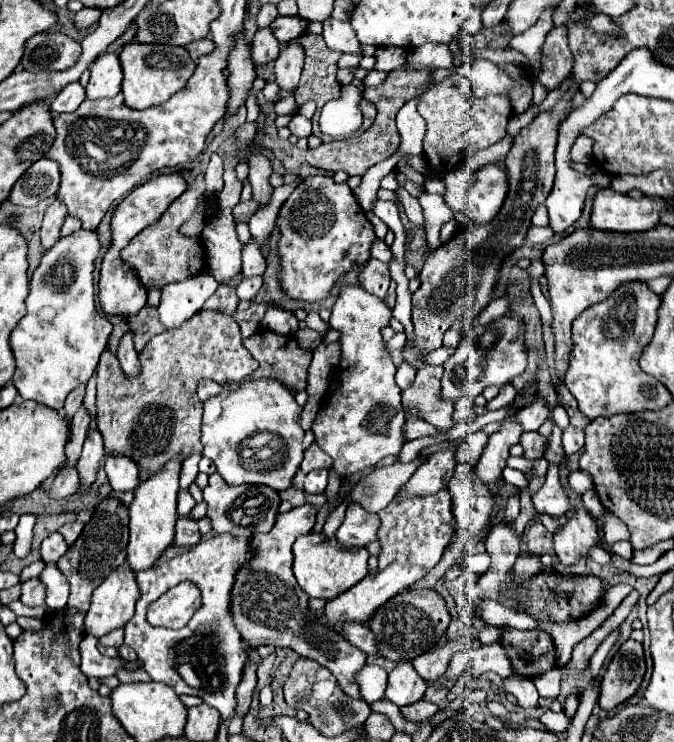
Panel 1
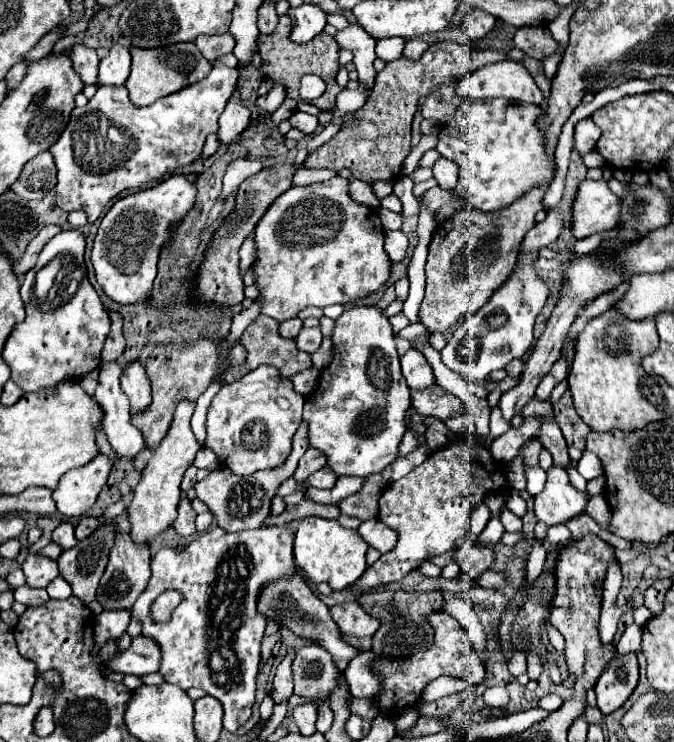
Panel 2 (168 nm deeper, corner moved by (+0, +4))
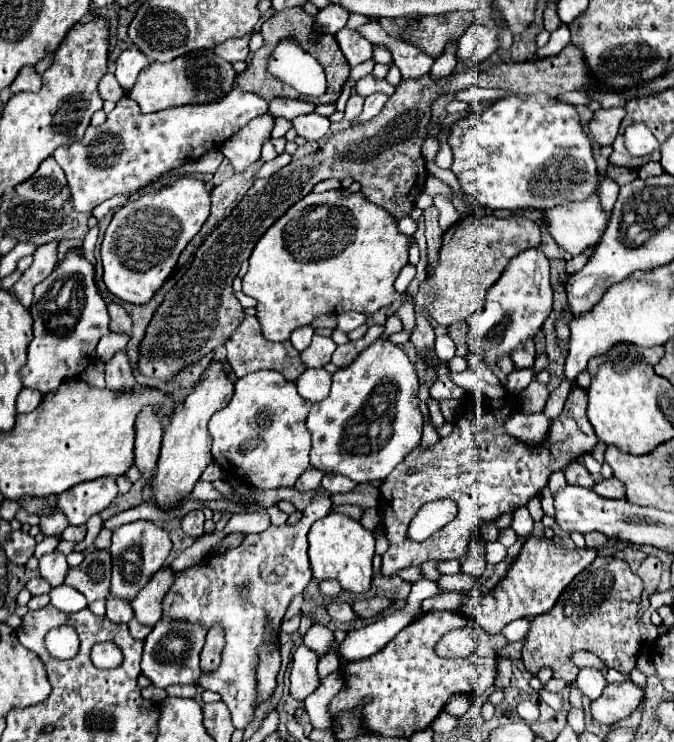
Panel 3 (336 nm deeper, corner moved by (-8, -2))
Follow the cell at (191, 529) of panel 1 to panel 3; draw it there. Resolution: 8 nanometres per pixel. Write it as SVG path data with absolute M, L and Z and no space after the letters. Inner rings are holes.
M195 509L195 511L189 511L187 515L181 517L181 527L185 531L185 535L197 539L203 535L203 523L205 523L205 517L203 517L203 511L201 509Z

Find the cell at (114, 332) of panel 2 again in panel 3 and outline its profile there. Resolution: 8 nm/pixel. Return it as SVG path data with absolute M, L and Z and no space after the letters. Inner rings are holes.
M113 303L113 305L109 307L109 317L111 317L109 329L111 329L113 333L131 333L131 331L127 331L127 329L131 329L131 317L127 315L127 311L125 311L121 305Z

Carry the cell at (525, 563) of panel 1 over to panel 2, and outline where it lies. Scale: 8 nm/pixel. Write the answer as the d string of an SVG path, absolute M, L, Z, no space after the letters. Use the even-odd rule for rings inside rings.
M489 571L489 573L483 573L483 577L477 577L475 579L481 587L487 587L487 589L501 589L505 579L501 573L495 573L495 571Z

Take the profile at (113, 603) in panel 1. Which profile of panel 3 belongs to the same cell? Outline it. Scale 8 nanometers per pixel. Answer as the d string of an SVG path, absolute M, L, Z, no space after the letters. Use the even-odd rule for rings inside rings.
M135 521L115 529L113 543L109 547L109 553L113 557L111 595L131 603L137 597L137 593L151 581L151 577L165 565L169 551L171 551L171 541L167 531L151 521Z

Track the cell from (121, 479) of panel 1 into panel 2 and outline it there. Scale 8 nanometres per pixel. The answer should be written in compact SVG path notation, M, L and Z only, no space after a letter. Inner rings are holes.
M101 361L95 401L103 405L103 429L111 447L121 459L135 459L145 441L139 429L135 429L135 425L129 421L129 399L119 385L121 373L123 367L119 363Z

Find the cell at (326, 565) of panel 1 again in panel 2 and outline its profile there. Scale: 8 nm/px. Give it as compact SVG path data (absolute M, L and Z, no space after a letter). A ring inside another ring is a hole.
M305 517L299 523L295 533L295 561L305 571L309 581L329 583L333 591L341 591L351 587L367 569L365 553L369 545L363 541L357 529L345 529L337 521L321 519L321 517Z

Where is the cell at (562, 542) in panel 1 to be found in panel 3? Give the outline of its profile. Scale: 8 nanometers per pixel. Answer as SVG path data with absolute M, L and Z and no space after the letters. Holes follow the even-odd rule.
M597 557L587 571L581 571L571 581L571 587L563 591L551 611L531 621L529 637L523 643L523 665L533 675L537 675L539 669L549 667L555 679L571 683L579 673L571 661L571 653L585 649L595 653L605 667L629 675L635 665L635 653L641 649L637 625L641 591L643 581L631 571L627 561L617 557Z

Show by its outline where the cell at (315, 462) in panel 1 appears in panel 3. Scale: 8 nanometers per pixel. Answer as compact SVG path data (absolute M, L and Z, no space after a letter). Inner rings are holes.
M307 467L307 471L297 479L295 483L295 489L297 491L315 491L323 479L325 471L319 471L315 467Z

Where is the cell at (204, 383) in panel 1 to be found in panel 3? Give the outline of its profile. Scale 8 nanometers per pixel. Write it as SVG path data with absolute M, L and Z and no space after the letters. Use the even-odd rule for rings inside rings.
M247 317L239 325L239 329L235 329L235 333L225 343L225 347L227 347L227 361L233 367L237 377L245 377L247 373L253 373L253 371L259 371L259 369L273 369L273 371L281 373L287 381L297 381L297 377L307 369L301 361L299 351L295 351L295 347L291 347L289 341L271 343L271 341L263 339L261 323L259 323L257 317Z

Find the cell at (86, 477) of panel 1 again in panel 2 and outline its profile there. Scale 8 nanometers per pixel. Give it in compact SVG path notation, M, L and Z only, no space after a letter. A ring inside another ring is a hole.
M99 453L87 465L65 473L53 491L53 501L57 503L59 513L57 519L73 519L85 515L93 507L103 485L107 483L109 473L111 463L103 453Z

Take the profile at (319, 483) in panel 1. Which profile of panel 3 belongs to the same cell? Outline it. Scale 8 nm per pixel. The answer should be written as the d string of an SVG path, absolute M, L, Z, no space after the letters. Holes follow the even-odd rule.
M327 473L325 477L323 477L323 481L321 481L321 487L325 489L325 491L331 491L331 495L333 493L349 493L349 491L353 491L355 489L355 481L351 481L351 479L347 479L347 477L343 477L343 475L331 475L331 473Z

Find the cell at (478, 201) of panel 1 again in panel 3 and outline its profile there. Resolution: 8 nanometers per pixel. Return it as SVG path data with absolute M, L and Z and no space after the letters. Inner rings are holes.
M509 95L483 113L471 113L469 117L455 121L447 141L453 151L451 171L457 175L463 191L491 211L545 211L565 201L585 199L587 195L593 195L599 185L591 141L579 125L575 105L559 103L547 95Z

